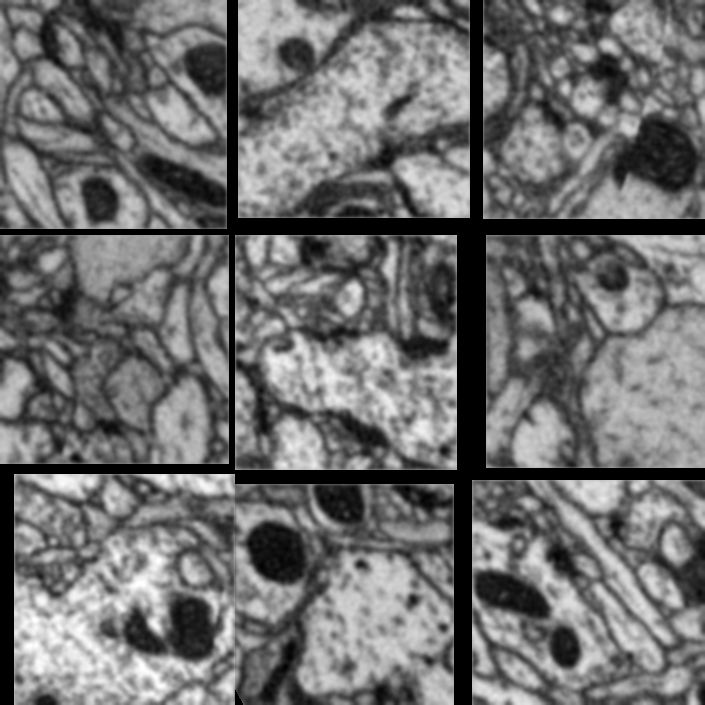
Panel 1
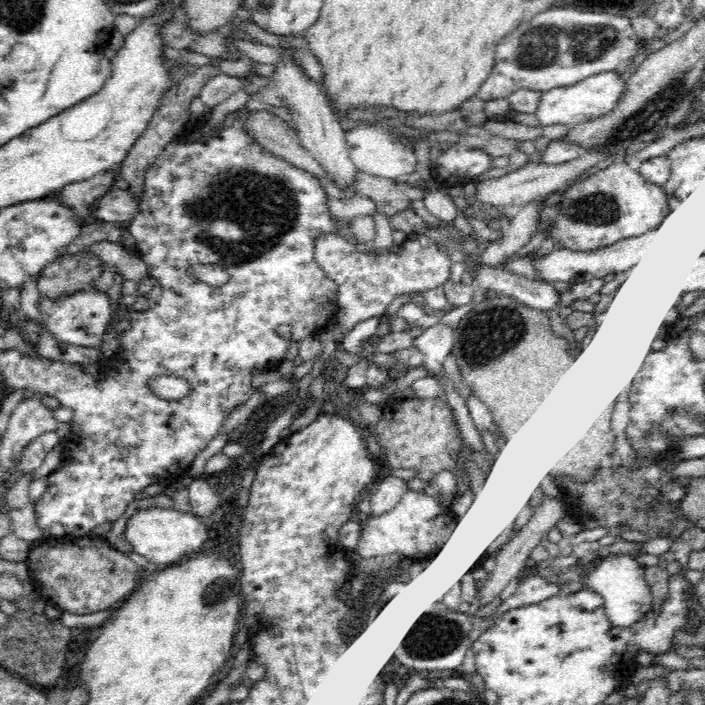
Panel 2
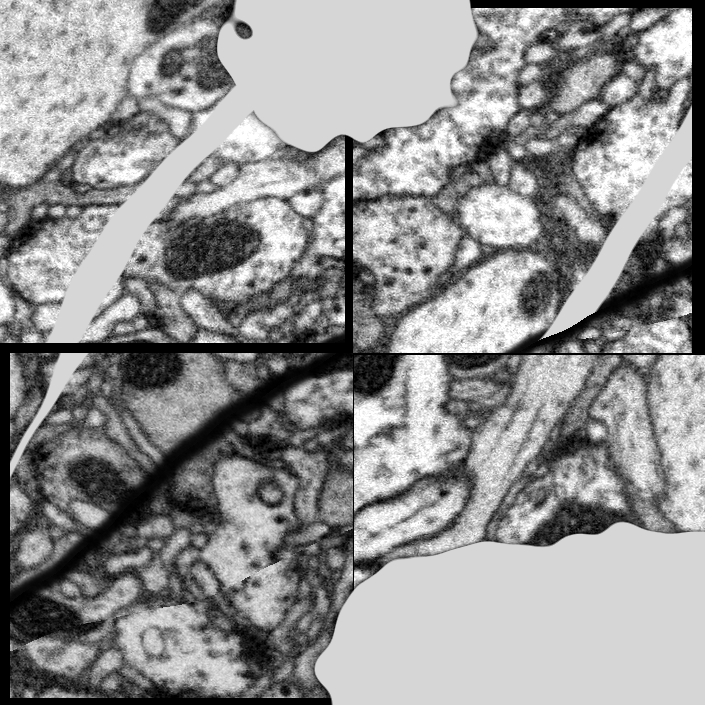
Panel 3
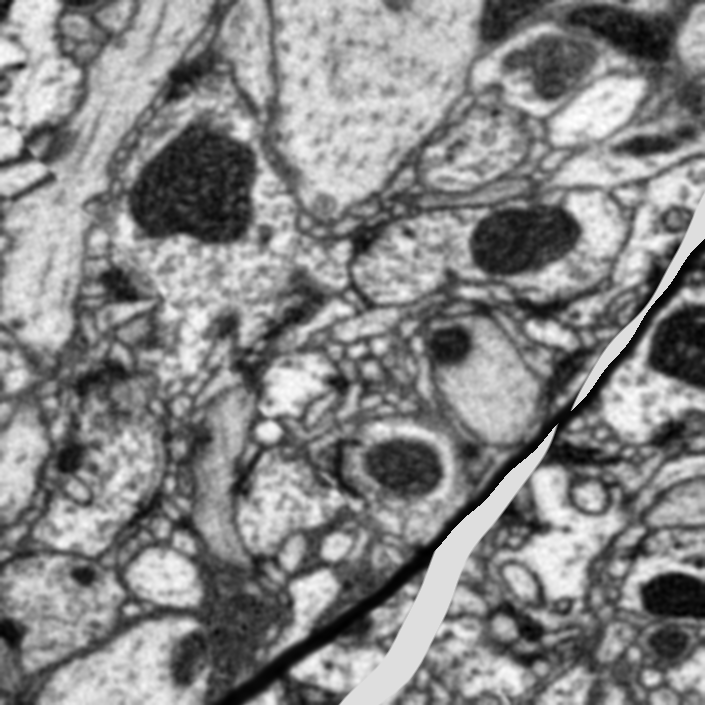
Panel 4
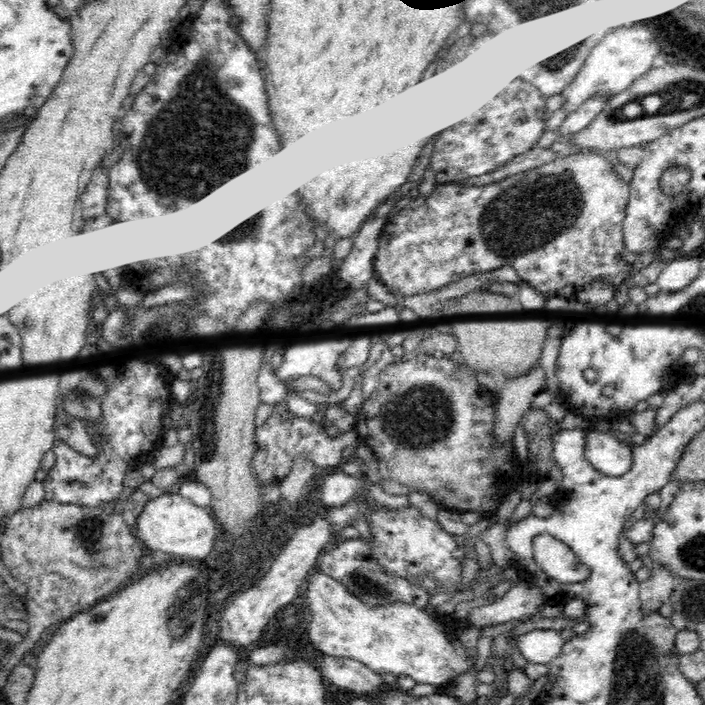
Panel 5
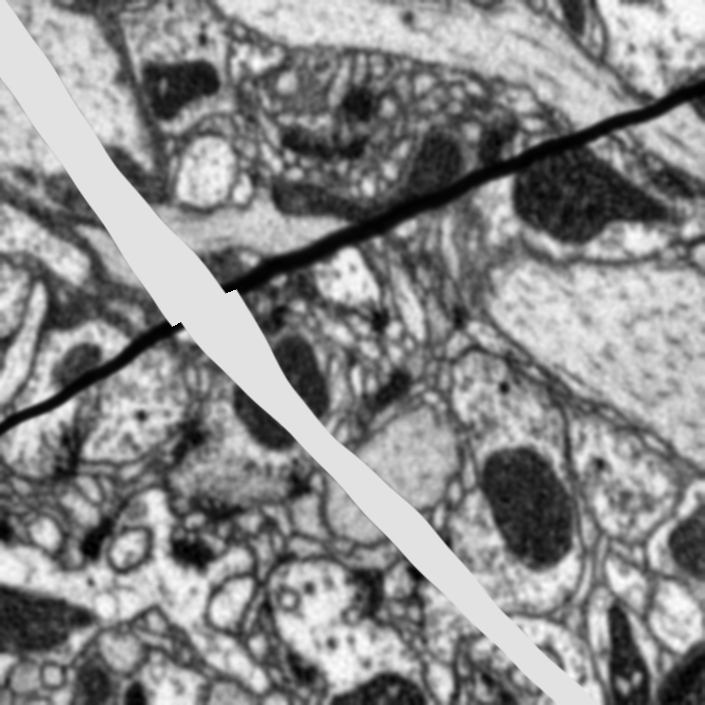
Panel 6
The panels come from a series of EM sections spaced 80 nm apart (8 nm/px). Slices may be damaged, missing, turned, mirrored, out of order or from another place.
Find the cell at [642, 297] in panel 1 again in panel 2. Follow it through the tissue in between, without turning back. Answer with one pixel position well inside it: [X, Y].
[290, 2]

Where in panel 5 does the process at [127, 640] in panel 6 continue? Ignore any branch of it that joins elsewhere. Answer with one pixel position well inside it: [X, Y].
[653, 594]

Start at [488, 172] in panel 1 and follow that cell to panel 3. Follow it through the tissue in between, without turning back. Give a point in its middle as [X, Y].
[37, 544]

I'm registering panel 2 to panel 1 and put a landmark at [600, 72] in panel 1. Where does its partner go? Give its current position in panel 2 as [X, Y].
[381, 342]

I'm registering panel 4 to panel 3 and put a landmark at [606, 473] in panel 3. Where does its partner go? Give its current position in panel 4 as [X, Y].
[226, 111]

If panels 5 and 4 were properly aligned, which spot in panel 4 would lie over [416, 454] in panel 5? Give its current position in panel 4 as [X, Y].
[402, 503]

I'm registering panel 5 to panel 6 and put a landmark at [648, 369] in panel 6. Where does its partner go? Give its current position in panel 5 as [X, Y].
[367, 54]

